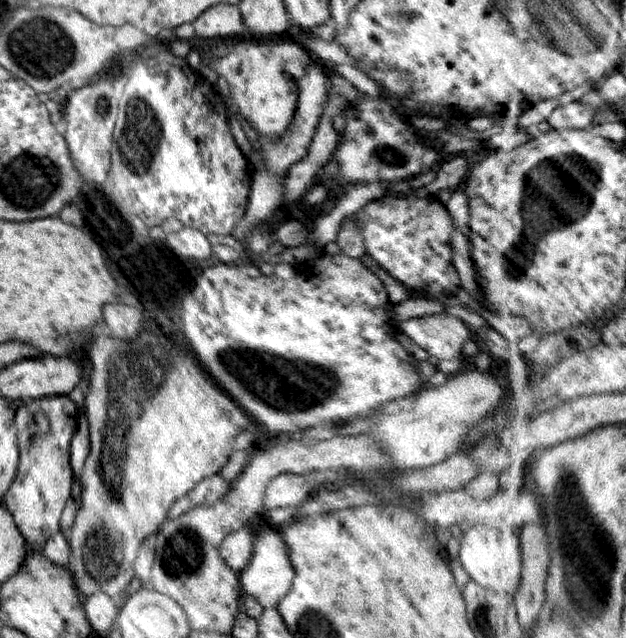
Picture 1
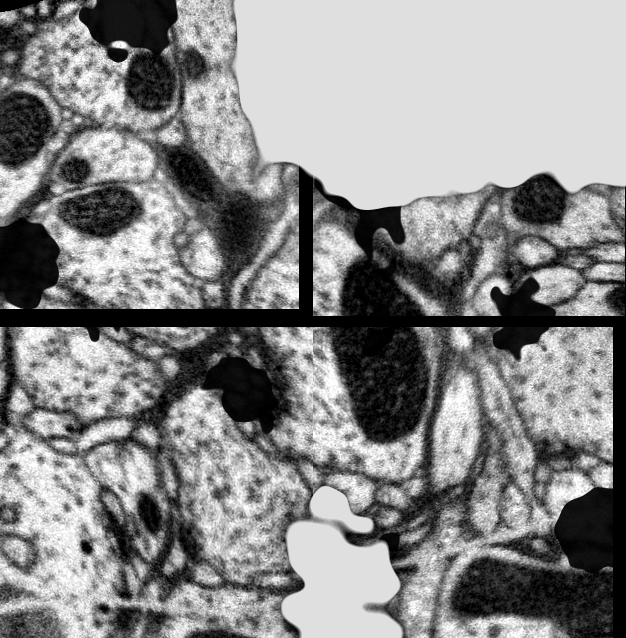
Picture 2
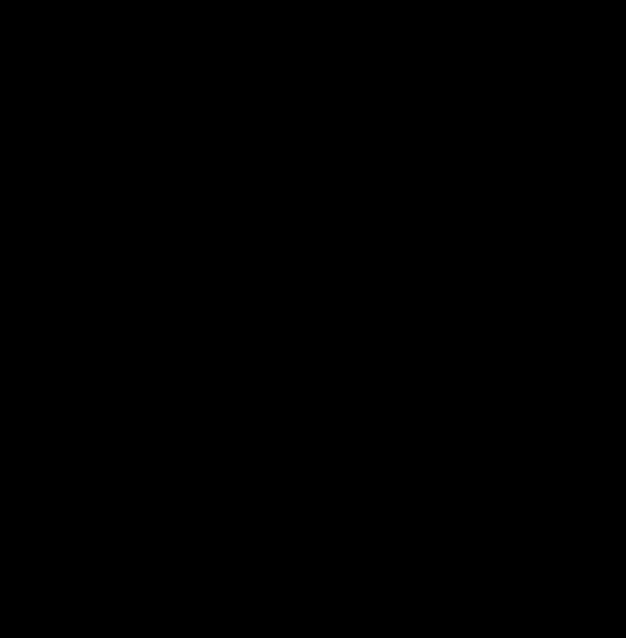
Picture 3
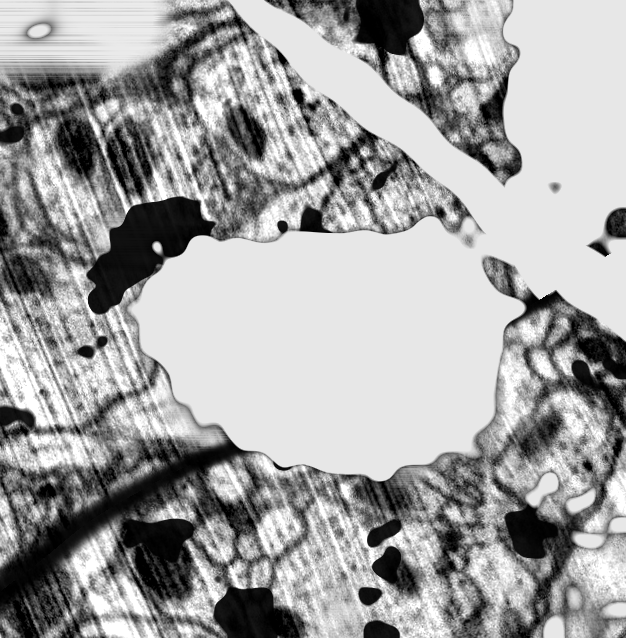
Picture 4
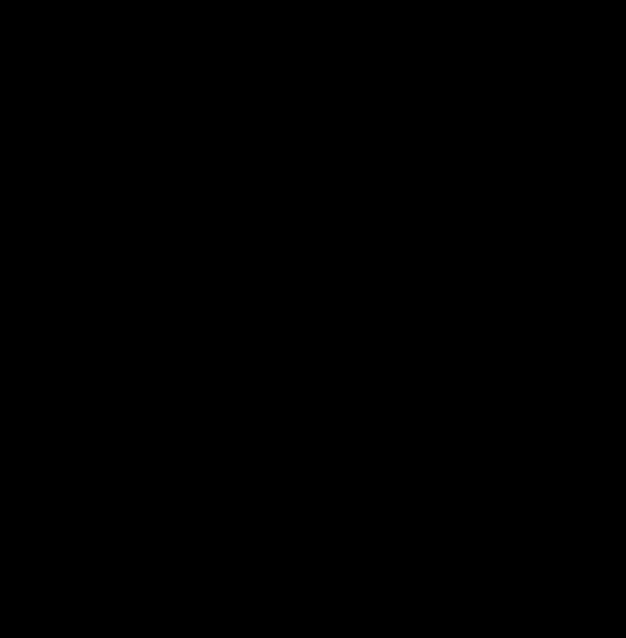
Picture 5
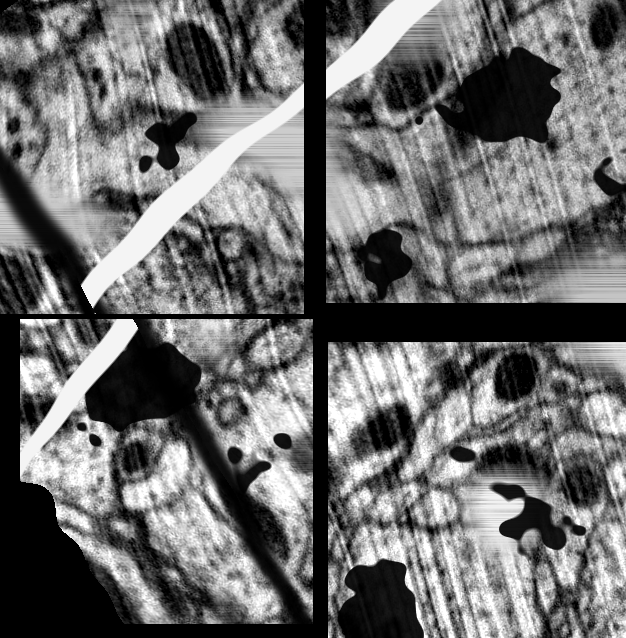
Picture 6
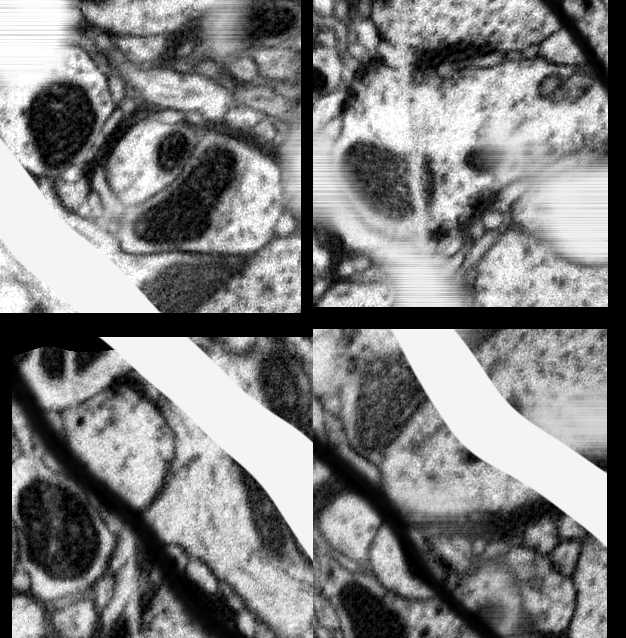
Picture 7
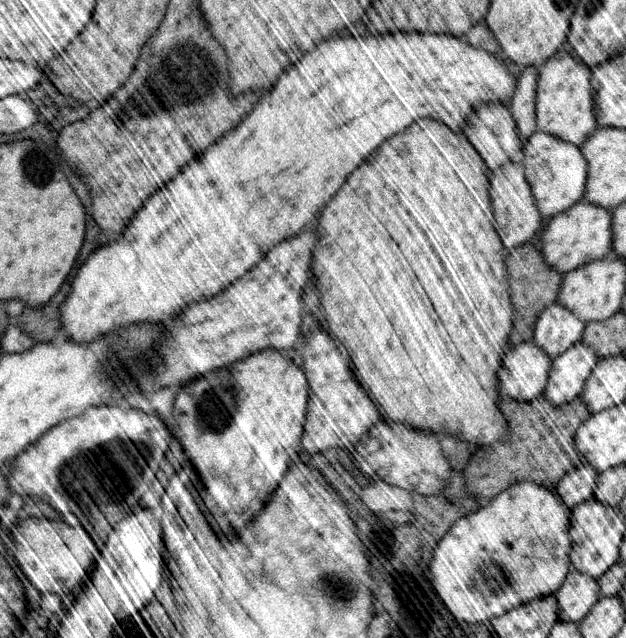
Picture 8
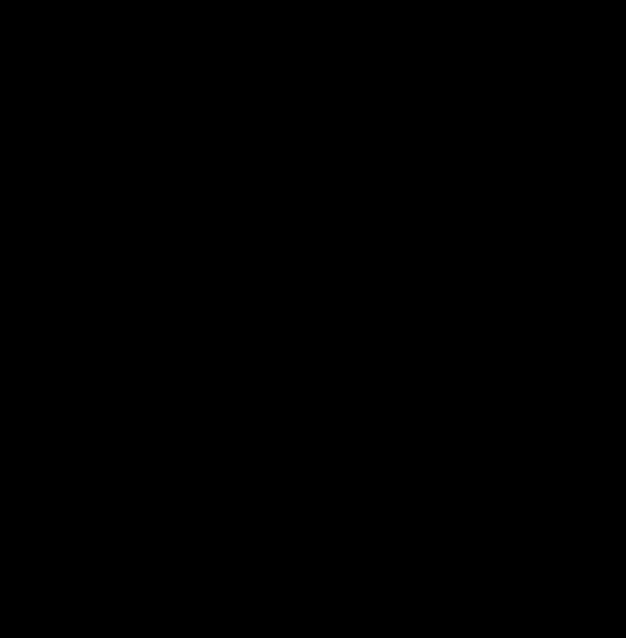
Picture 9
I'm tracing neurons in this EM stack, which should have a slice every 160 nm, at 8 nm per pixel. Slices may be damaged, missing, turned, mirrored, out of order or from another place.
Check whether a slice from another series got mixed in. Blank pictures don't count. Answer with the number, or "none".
8

